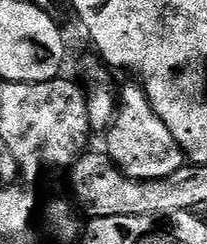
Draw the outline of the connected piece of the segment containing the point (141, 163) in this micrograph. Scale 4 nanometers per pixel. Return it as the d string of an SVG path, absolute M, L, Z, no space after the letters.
M131 83L119 93L116 120L106 136L106 154L132 180L161 180L174 174L174 170L183 168L186 157L166 122L158 118L143 87L139 83Z

